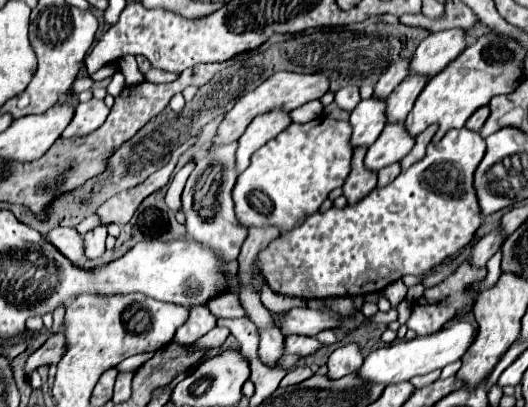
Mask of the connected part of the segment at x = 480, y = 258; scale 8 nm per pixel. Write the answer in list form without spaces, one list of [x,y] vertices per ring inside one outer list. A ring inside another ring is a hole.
[[[492,230],[490,234],[486,234],[484,238],[480,238],[474,246],[472,246],[472,254],[470,254],[470,262],[472,262],[472,266],[480,266],[480,268],[484,268],[486,266],[486,262],[500,250],[500,242],[504,242],[504,238],[506,238],[506,234],[504,232],[500,232],[500,230]]]

